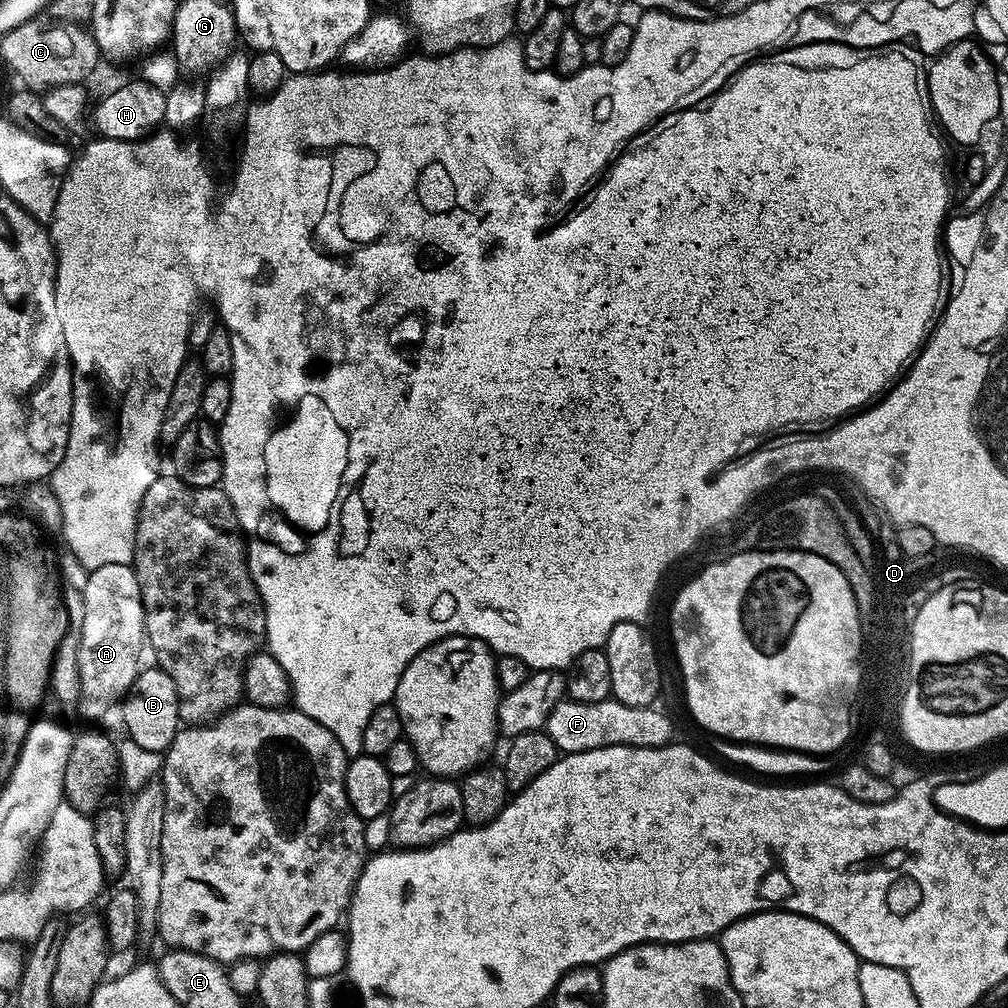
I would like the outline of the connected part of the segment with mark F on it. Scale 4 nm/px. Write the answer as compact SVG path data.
M564 698L559 704L554 706L553 712L550 713L548 718L548 723L546 725L546 731L557 748L561 753L567 754L570 752L585 752L586 750L594 750L595 748L605 748L606 746L630 746L631 748L664 748L667 744L673 743L674 736L672 736L672 720L667 716L664 712L659 712L659 707L649 706L647 708L643 708L642 706L626 706L622 703L622 701L617 700L615 698L609 698L607 700L603 700L602 702L578 702L577 700L570 700Z

